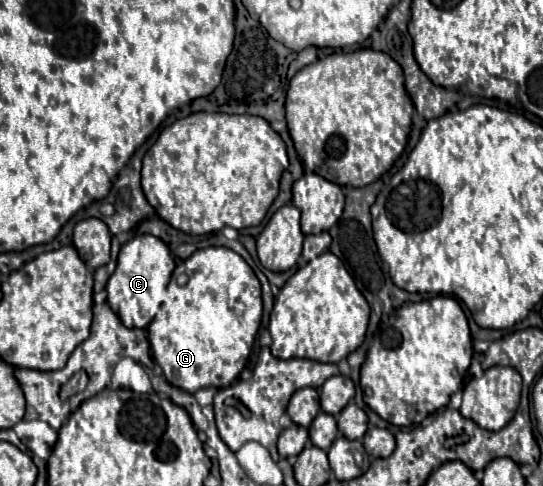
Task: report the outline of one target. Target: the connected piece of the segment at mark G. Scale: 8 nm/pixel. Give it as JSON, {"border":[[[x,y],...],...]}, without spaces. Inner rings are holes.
{"border":[[[216,246],[202,248],[176,266],[172,280],[166,288],[166,294],[168,298],[164,306],[148,326],[150,348],[154,360],[164,372],[164,378],[172,386],[182,388],[190,394],[208,386],[214,388],[230,386],[246,366],[262,318],[260,282],[254,276],[252,268],[244,262],[240,254],[236,254],[230,248],[216,248]]]}

